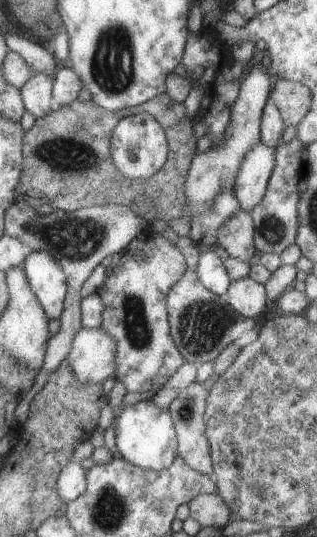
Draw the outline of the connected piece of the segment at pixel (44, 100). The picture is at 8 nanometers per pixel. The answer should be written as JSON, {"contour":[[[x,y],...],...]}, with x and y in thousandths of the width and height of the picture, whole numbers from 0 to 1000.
{"contour":[[[117,136],[66,164],[85,205],[117,222],[132,220],[174,197],[161,179],[164,151],[139,136]]]}

